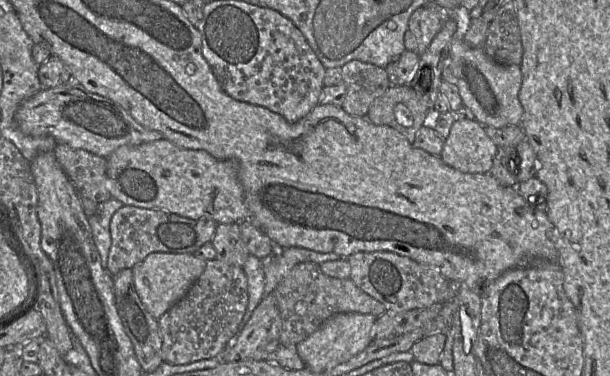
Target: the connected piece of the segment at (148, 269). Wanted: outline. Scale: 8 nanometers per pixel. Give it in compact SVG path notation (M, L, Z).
M153 252L132 268L134 288L145 308L158 320L187 294L205 267L206 261L193 254Z

